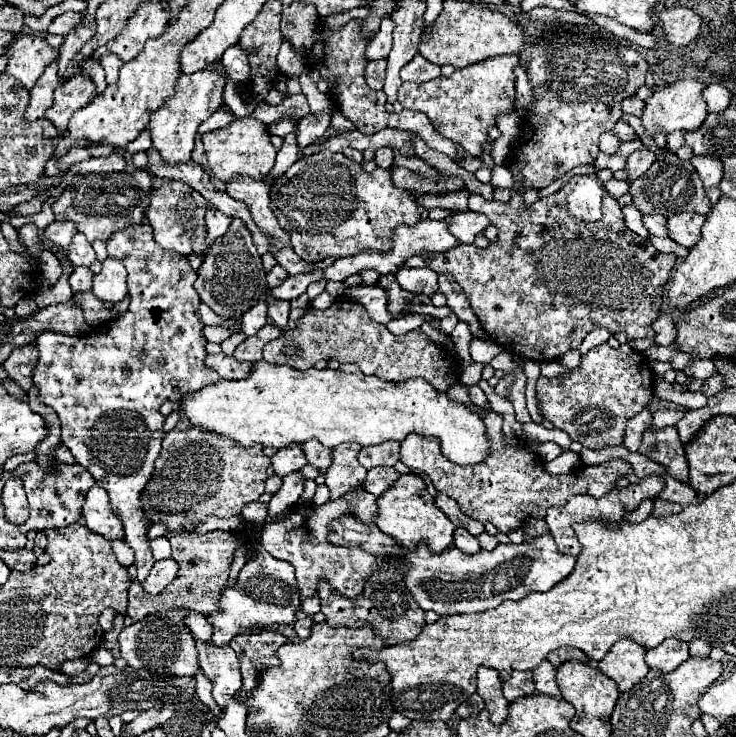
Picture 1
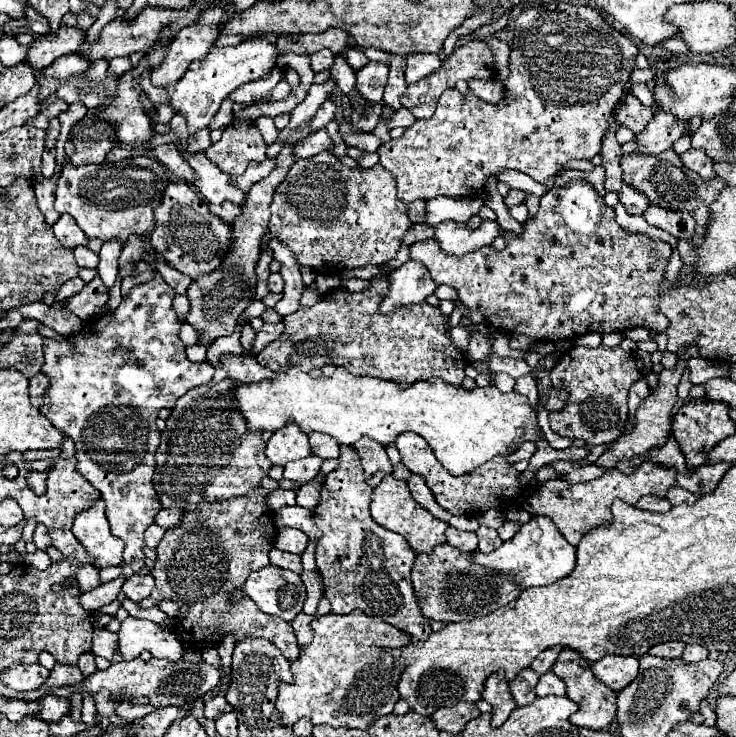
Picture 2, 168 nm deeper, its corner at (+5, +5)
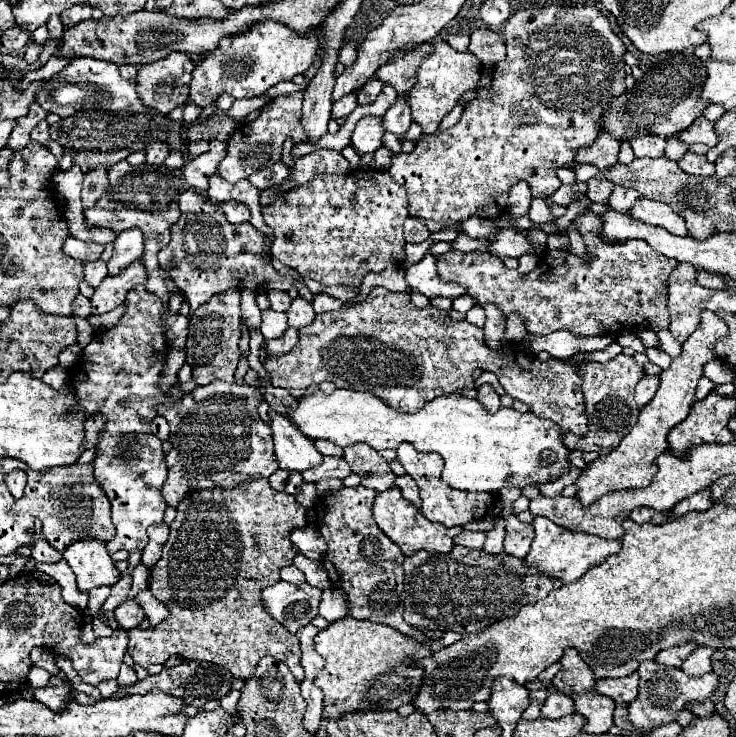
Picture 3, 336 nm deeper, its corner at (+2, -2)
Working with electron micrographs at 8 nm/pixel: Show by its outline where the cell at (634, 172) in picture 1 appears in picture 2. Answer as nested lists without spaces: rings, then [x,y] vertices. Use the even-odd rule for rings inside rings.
[[[658,109],[648,123],[648,127],[636,135],[636,153],[640,155],[660,155],[662,151],[670,149],[672,143],[682,137],[686,131],[686,123],[676,121],[670,113]]]

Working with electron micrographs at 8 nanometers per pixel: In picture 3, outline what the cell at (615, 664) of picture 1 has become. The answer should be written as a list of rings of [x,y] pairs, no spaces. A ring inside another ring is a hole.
[[[629,674],[623,678],[611,678],[611,680],[597,680],[595,690],[607,698],[611,698],[617,704],[631,704],[637,698],[637,674]]]

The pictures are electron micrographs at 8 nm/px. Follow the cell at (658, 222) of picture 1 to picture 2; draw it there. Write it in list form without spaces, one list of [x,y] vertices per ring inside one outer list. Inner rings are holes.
[[[622,185],[618,195],[620,195],[620,203],[626,207],[630,215],[642,215],[650,207],[650,201],[630,185]]]

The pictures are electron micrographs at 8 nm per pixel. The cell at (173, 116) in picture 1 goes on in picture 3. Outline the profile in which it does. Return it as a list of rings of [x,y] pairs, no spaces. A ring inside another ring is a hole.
[[[261,20],[235,36],[219,40],[219,46],[193,68],[189,100],[201,108],[215,102],[223,92],[233,98],[255,98],[265,94],[279,82],[289,82],[297,74],[305,74],[317,58],[317,32],[297,34],[275,20]]]

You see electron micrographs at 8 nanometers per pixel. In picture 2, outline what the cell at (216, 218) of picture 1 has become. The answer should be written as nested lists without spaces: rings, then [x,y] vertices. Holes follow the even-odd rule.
[[[222,203],[222,205],[210,205],[210,211],[212,211],[216,217],[220,217],[222,221],[232,223],[232,221],[236,219],[236,215],[242,213],[242,207],[232,205],[232,203]]]

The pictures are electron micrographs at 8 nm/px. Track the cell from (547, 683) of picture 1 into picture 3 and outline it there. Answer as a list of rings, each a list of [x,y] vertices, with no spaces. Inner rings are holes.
[[[551,688],[549,690],[549,698],[543,704],[543,708],[541,708],[541,716],[549,718],[549,720],[557,720],[557,718],[563,718],[563,716],[573,714],[573,712],[575,712],[573,700],[569,696],[563,696],[561,692],[555,692]]]

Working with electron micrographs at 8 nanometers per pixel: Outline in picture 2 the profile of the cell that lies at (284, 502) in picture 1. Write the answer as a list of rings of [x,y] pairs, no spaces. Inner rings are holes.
[[[310,455],[310,457],[304,457],[300,461],[288,463],[284,467],[284,477],[298,483],[298,485],[304,485],[304,483],[308,483],[310,479],[314,479],[318,475],[320,465],[322,465],[322,459]]]

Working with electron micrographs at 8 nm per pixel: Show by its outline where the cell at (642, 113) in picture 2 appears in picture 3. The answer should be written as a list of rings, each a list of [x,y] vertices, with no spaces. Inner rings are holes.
[[[639,136],[639,140],[631,140],[631,148],[635,150],[637,158],[659,158],[663,156],[665,142],[659,136]]]

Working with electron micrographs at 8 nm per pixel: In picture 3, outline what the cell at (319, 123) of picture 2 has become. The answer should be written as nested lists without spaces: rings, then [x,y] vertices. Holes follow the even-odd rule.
[[[351,92],[333,104],[331,116],[333,118],[347,118],[355,108],[357,108],[357,96],[355,96],[355,92]]]

